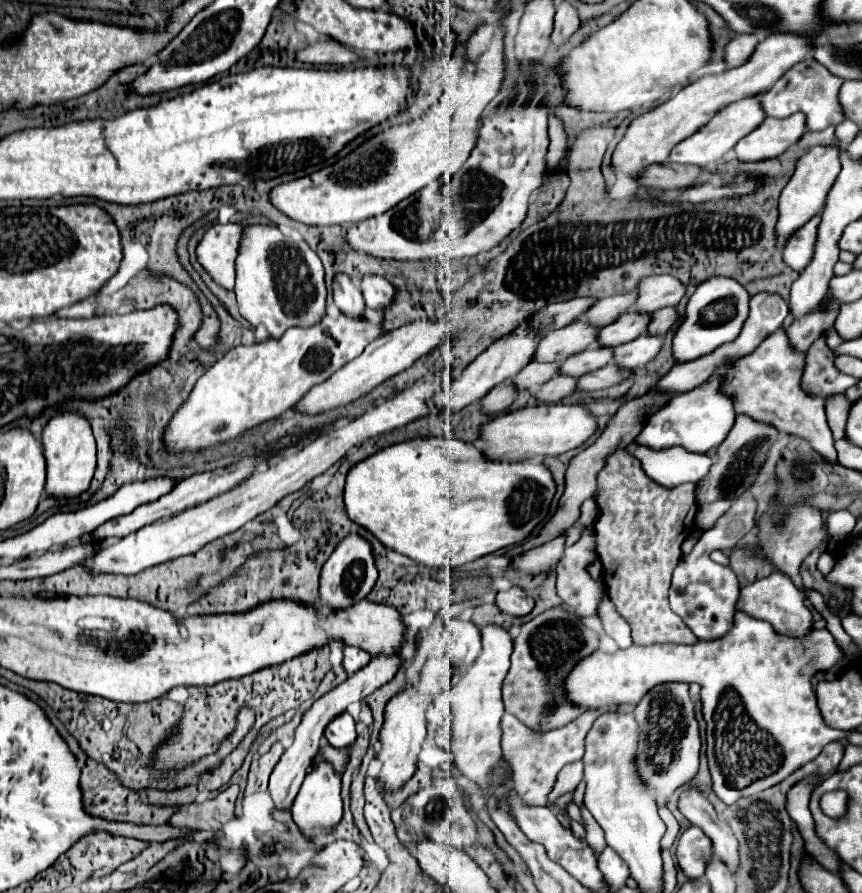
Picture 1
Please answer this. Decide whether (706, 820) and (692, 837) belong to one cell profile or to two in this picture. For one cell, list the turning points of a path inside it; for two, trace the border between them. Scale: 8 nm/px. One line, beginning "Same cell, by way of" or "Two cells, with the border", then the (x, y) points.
Two cells, with the border (690, 825), (698, 826), (711, 839), (711, 842), (713, 843), (714, 855)

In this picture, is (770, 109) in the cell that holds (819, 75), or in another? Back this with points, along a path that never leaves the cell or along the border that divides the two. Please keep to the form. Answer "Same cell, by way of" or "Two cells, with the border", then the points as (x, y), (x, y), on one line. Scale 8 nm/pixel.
Same cell, by way of (791, 94)

